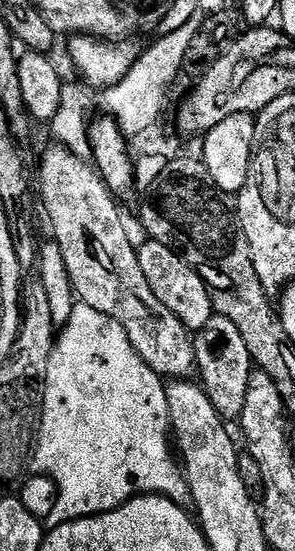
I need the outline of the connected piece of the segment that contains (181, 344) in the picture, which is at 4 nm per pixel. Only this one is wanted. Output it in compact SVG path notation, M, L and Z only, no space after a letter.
M53 145L40 162L40 198L44 201L44 210L48 213L49 224L52 225L51 237L61 249L75 297L83 305L98 308L98 312L110 316L120 324L130 344L136 349L136 355L153 372L168 380L187 379L190 375L188 373L196 370L193 335L151 291L150 284L139 268L137 247L128 239L128 230L116 211L117 199L109 193L97 171L88 162L86 164L80 159L79 153L69 150L65 145Z

